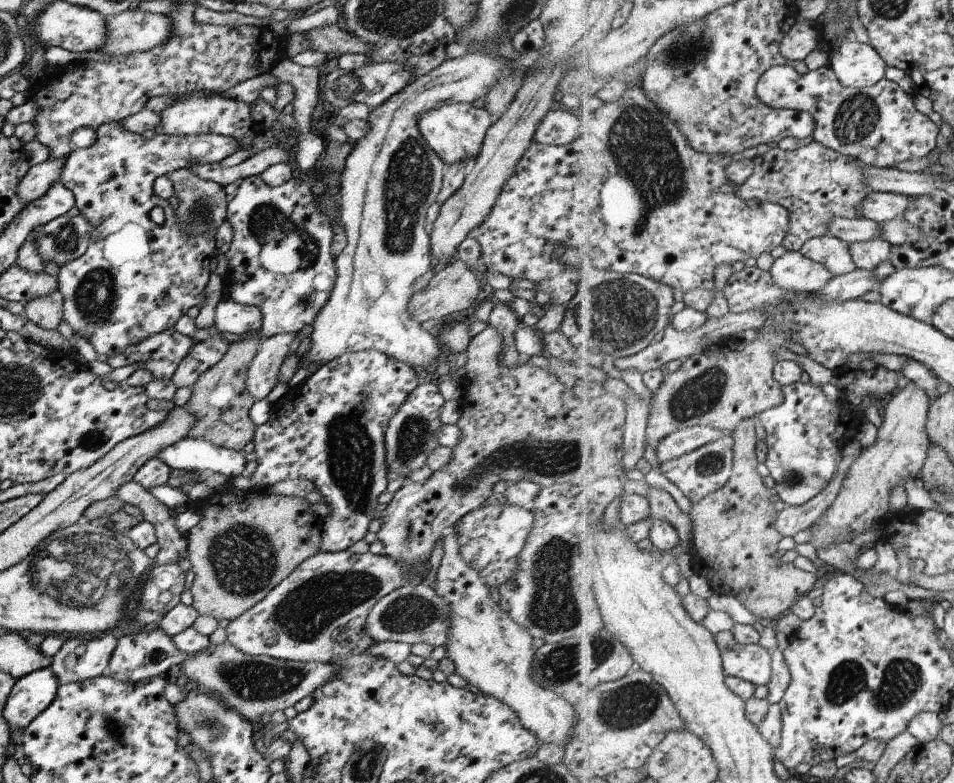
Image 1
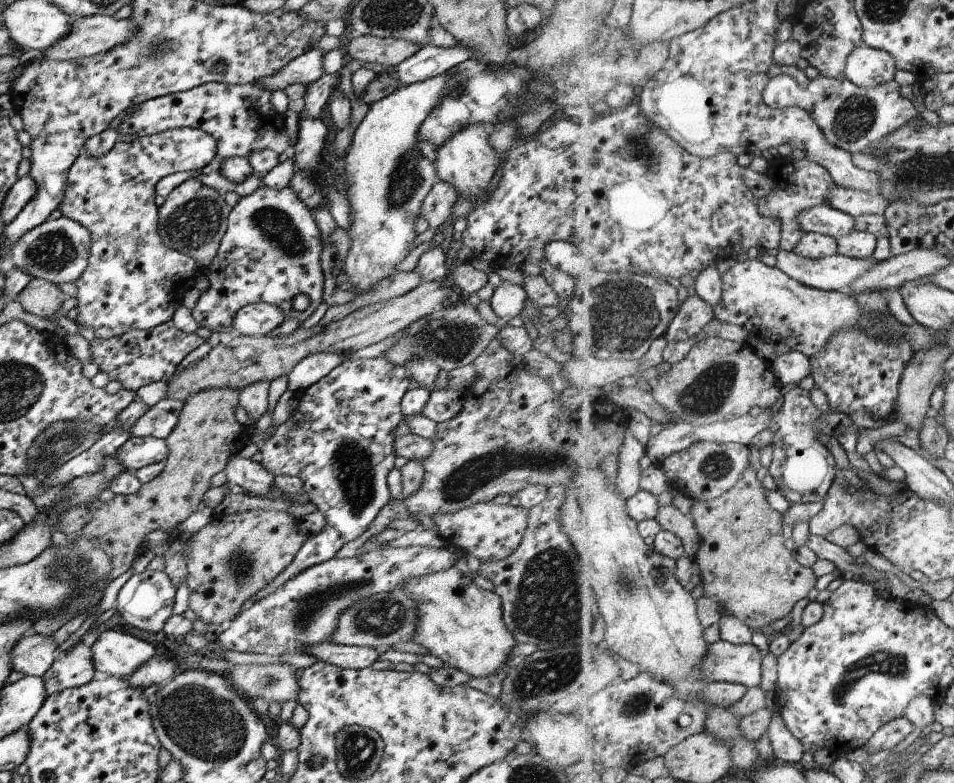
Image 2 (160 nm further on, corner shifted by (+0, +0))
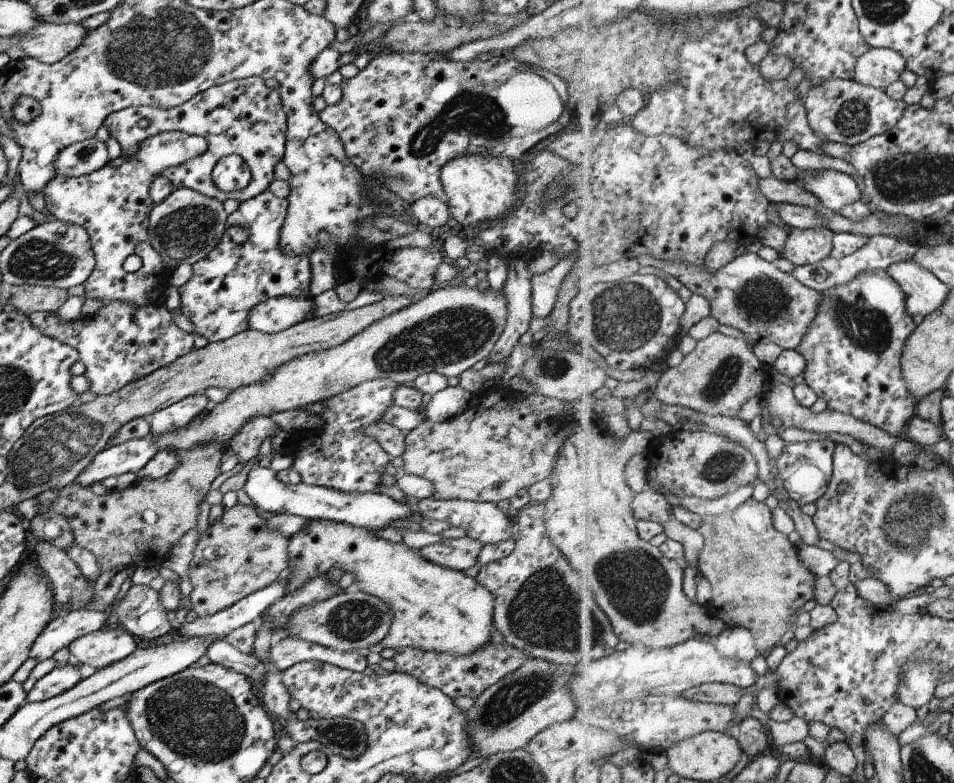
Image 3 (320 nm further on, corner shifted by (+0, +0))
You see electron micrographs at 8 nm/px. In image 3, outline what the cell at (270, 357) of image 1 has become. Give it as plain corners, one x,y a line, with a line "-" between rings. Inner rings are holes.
257,416
245,422
245,425
231,438
229,448
235,453
237,460
242,463
249,462
258,455
259,446
265,438
270,438
278,432
278,427
267,417

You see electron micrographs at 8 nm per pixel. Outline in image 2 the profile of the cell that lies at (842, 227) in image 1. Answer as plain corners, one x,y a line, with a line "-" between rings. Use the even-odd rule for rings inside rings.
830,205
809,208
809,210
801,212
800,220
801,228
805,228
807,233
833,236
837,240
849,235
849,232
857,230
855,216
841,212

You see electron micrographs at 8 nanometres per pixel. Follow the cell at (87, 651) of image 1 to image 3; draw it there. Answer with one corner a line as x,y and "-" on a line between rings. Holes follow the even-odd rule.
57,664
51,672
42,676
27,692
25,703
42,702
73,688
80,682
79,665

